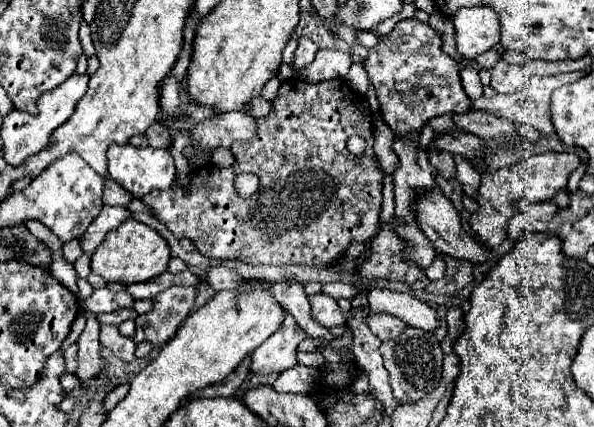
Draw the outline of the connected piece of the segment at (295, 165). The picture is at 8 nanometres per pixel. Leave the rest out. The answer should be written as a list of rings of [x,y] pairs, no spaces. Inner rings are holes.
[[[293,77],[293,79],[287,79],[281,83],[279,91],[277,91],[277,97],[271,101],[271,111],[269,115],[265,117],[259,117],[255,119],[255,125],[257,125],[257,131],[255,131],[255,137],[249,139],[249,141],[239,141],[239,143],[233,143],[231,145],[231,151],[235,155],[235,163],[227,169],[219,169],[219,187],[213,187],[211,185],[211,169],[197,169],[193,173],[193,179],[191,179],[191,187],[189,187],[189,193],[185,189],[181,189],[177,183],[173,183],[173,187],[169,187],[167,191],[151,191],[151,195],[145,195],[143,197],[143,203],[147,203],[149,207],[153,207],[157,219],[161,223],[165,223],[169,227],[169,231],[177,237],[177,239],[191,239],[197,247],[199,253],[207,255],[207,257],[215,257],[215,259],[239,259],[243,263],[251,263],[251,265],[309,265],[309,267],[327,267],[327,265],[333,265],[335,261],[339,261],[345,251],[349,249],[349,245],[353,241],[359,241],[359,243],[367,243],[371,241],[377,233],[379,233],[379,213],[381,213],[381,189],[383,189],[383,171],[377,163],[377,157],[373,153],[373,129],[371,129],[371,109],[369,109],[369,103],[363,95],[355,93],[345,79],[333,79],[333,81],[321,81],[321,83],[307,83],[305,79],[299,79],[299,77]],[[351,135],[359,135],[365,139],[367,147],[361,155],[353,155],[347,151],[347,139]],[[237,173],[255,173],[261,183],[259,183],[259,191],[251,197],[251,199],[239,199],[237,193],[233,191],[233,177]]]

